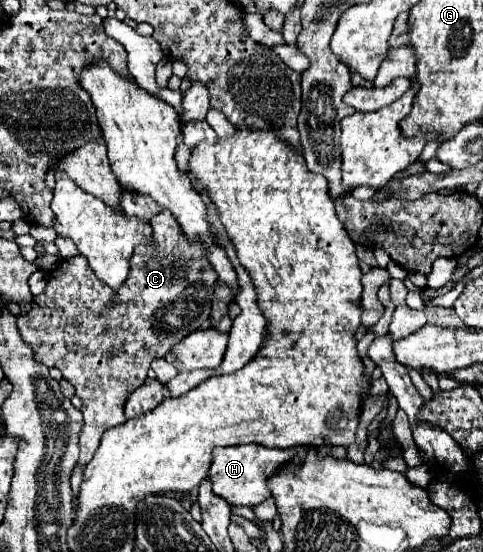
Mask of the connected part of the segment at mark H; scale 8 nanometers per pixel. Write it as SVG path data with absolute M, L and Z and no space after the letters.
M244 444L244 446L220 446L212 452L212 466L208 470L208 478L212 482L212 492L224 498L230 506L256 506L262 500L270 498L270 490L266 486L266 478L274 474L282 464L292 460L296 448L280 450L266 448L260 444Z

